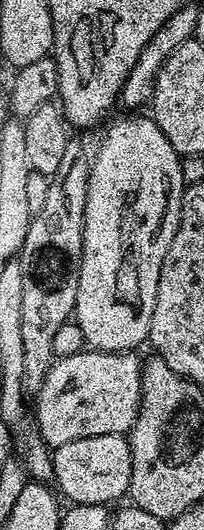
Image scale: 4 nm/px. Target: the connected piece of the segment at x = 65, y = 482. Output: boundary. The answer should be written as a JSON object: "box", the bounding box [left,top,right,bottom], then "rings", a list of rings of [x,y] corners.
{"box":[52,434,133,505],"rings":[[[101,434],[93,438],[77,438],[73,442],[65,442],[61,447],[54,449],[52,455],[53,470],[55,471],[54,487],[64,501],[71,504],[106,504],[114,505],[114,500],[119,500],[128,495],[133,474],[133,454],[131,441],[126,435]]]}

